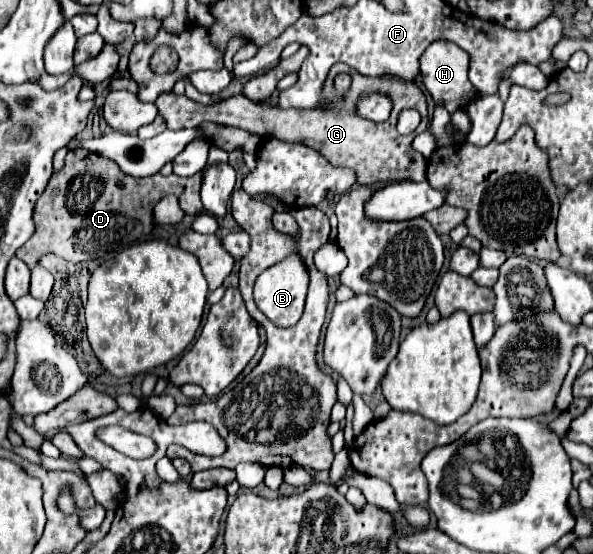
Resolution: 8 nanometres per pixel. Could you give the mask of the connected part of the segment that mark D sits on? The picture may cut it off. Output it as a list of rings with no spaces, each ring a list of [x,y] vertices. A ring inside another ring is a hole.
[[[84,149],[68,151],[64,167],[54,171],[46,191],[36,201],[36,231],[28,243],[16,251],[16,257],[20,257],[30,269],[44,253],[56,253],[66,261],[78,263],[100,259],[106,251],[106,259],[110,259],[122,249],[146,239],[146,235],[152,231],[152,207],[166,195],[176,195],[186,215],[204,213],[200,183],[202,173],[196,173],[194,177],[178,177],[174,173],[164,177],[162,173],[156,173],[136,179],[132,175],[124,175],[124,171],[120,171],[112,159],[104,159]],[[78,243],[84,243],[84,249],[78,249]]]

